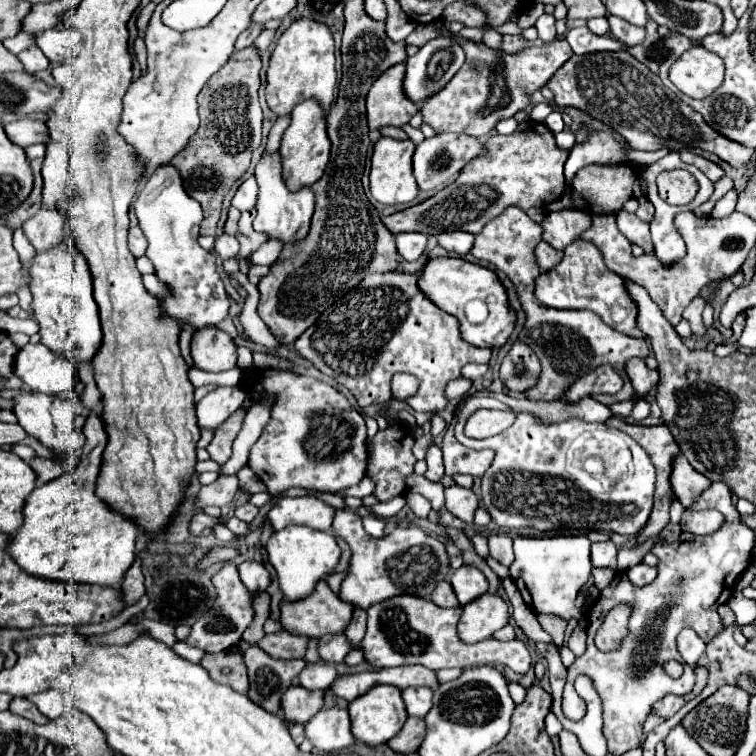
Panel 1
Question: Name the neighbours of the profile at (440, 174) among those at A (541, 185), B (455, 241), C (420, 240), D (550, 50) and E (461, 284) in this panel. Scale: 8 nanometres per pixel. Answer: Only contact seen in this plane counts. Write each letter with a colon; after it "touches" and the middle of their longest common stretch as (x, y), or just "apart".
A: touches (460, 170)
B: apart
C: apart
D: touches (458, 132)
E: apart

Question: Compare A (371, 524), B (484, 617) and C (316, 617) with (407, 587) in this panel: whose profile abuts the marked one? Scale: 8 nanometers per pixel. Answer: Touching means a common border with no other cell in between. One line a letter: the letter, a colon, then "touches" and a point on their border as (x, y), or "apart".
A: touches (368, 532)
B: apart
C: touches (345, 601)

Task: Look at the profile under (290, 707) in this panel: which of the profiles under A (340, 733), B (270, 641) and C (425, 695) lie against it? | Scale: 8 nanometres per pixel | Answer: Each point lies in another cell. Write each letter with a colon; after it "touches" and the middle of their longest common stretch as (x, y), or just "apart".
A: touches (315, 714)
B: apart
C: apart

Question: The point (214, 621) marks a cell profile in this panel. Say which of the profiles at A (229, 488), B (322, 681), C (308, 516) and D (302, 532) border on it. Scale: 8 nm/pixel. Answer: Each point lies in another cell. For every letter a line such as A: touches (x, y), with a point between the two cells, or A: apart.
A: apart
B: apart
C: apart
D: apart

